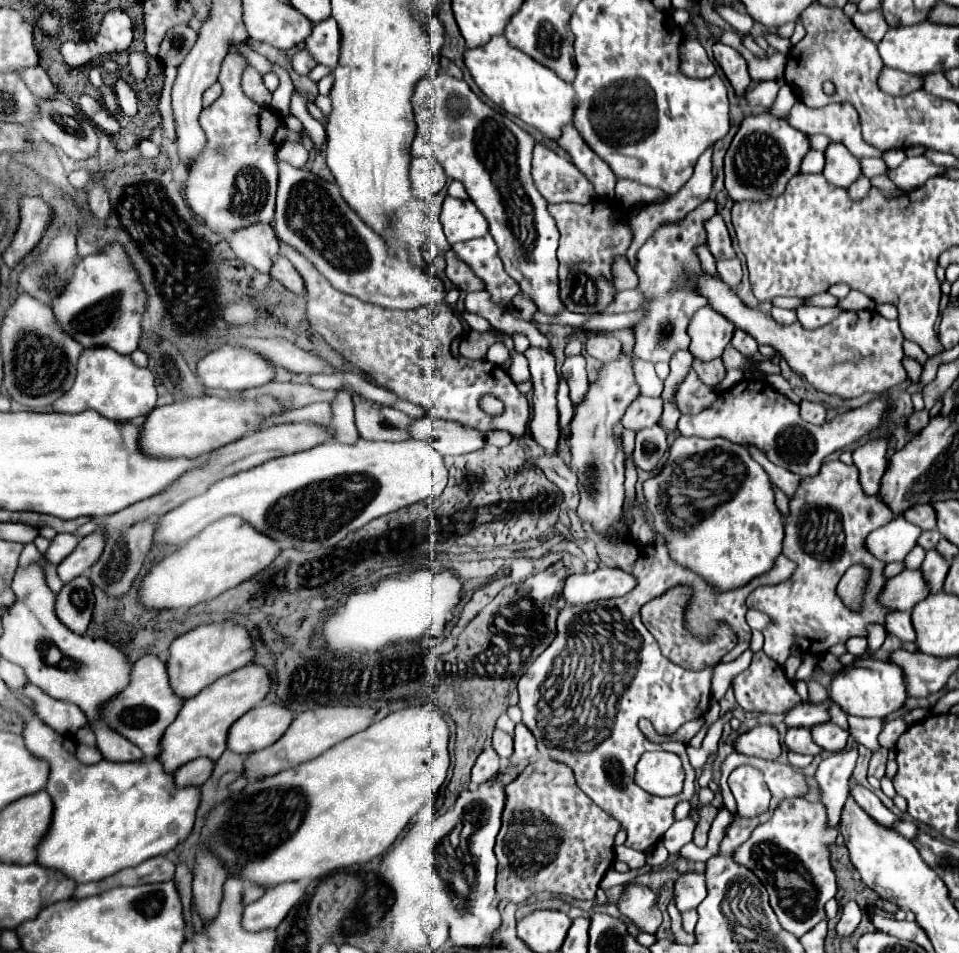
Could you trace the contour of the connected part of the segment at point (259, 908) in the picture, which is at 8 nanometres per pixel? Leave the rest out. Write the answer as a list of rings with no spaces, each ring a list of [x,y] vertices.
[[[287,881],[285,885],[275,885],[267,889],[267,893],[249,903],[243,913],[243,927],[247,931],[261,931],[261,929],[275,929],[287,913],[301,901],[305,895],[303,881]]]

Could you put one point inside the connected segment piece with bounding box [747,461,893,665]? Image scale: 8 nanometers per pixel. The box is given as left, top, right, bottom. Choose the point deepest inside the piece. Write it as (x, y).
(830, 517)

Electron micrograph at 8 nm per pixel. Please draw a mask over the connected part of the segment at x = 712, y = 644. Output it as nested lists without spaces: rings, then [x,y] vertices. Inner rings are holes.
[[[677,585],[677,587],[669,589],[667,593],[655,597],[653,601],[645,603],[641,607],[641,621],[647,627],[647,631],[655,637],[655,641],[659,643],[659,647],[667,659],[671,659],[673,663],[677,663],[685,669],[699,671],[699,669],[717,665],[721,661],[721,657],[727,651],[731,651],[731,647],[735,643],[733,643],[733,633],[731,633],[729,625],[717,625],[713,631],[713,637],[707,641],[695,639],[695,635],[689,631],[689,627],[685,623],[685,613],[687,613],[687,605],[689,605],[691,597],[693,597],[693,591],[689,587]]]

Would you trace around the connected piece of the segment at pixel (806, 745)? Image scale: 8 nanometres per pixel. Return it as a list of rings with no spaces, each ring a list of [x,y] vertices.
[[[797,727],[797,729],[787,729],[785,735],[785,745],[795,751],[795,753],[803,753],[803,755],[819,755],[823,749],[813,741],[811,737],[811,729],[809,727]]]

